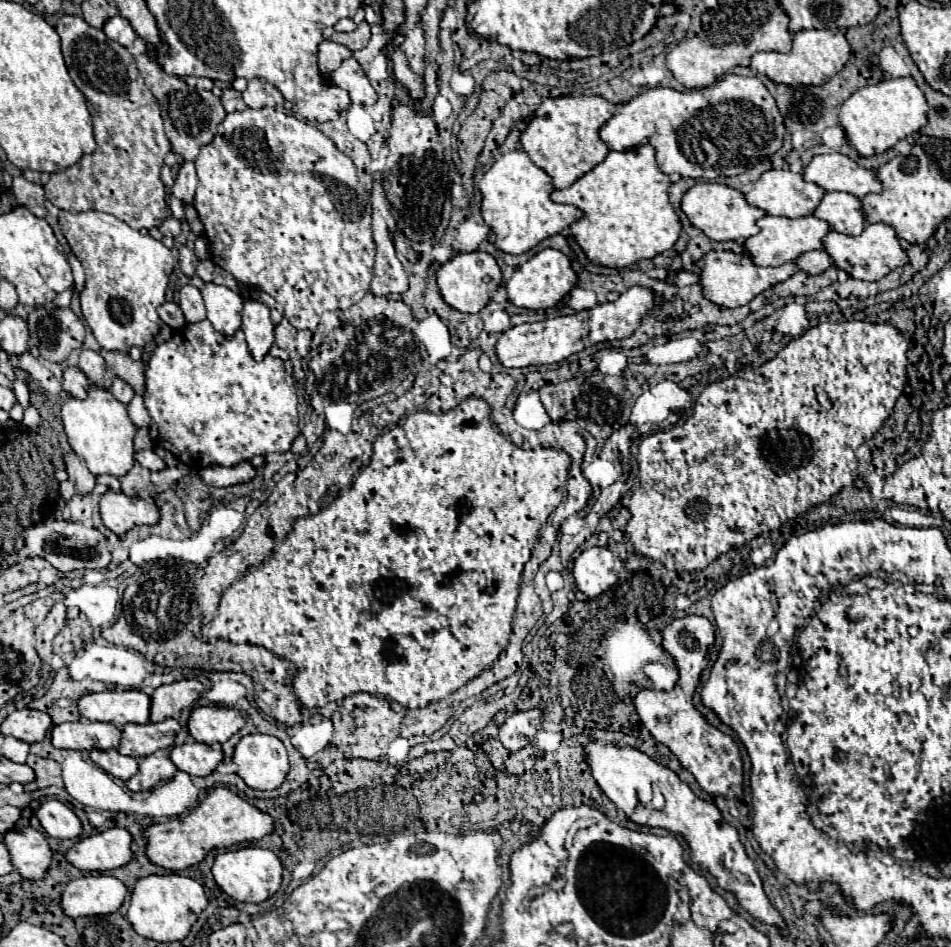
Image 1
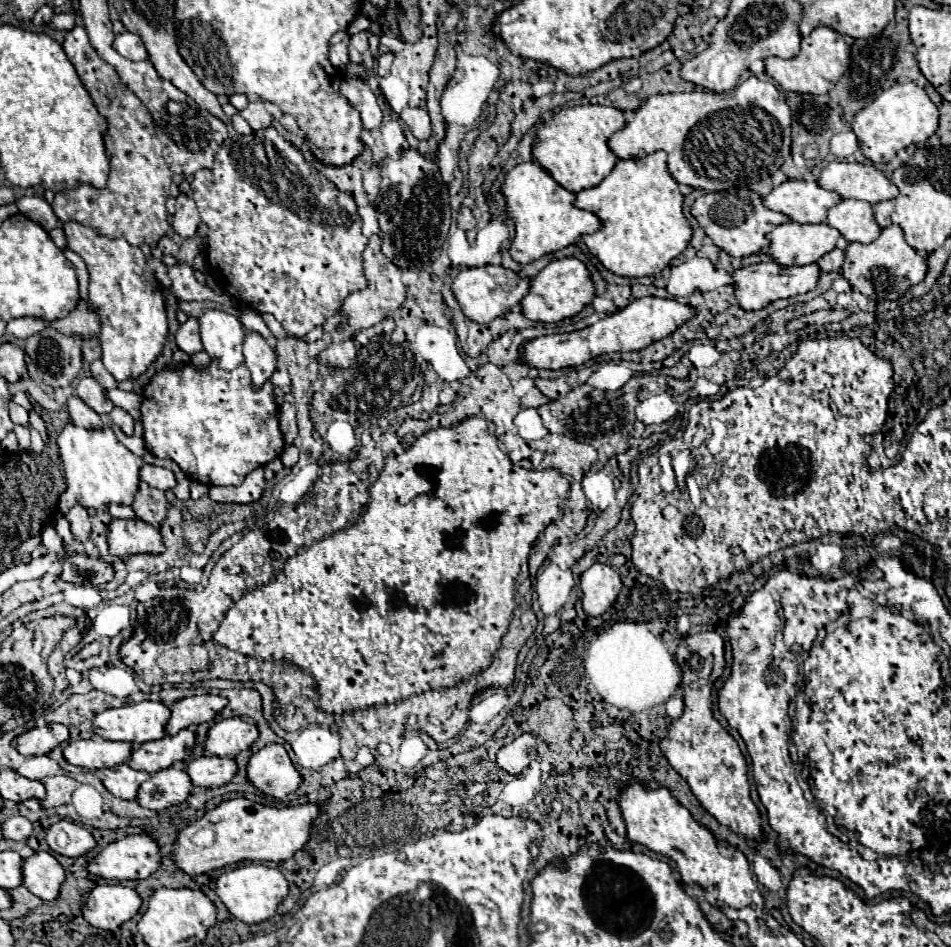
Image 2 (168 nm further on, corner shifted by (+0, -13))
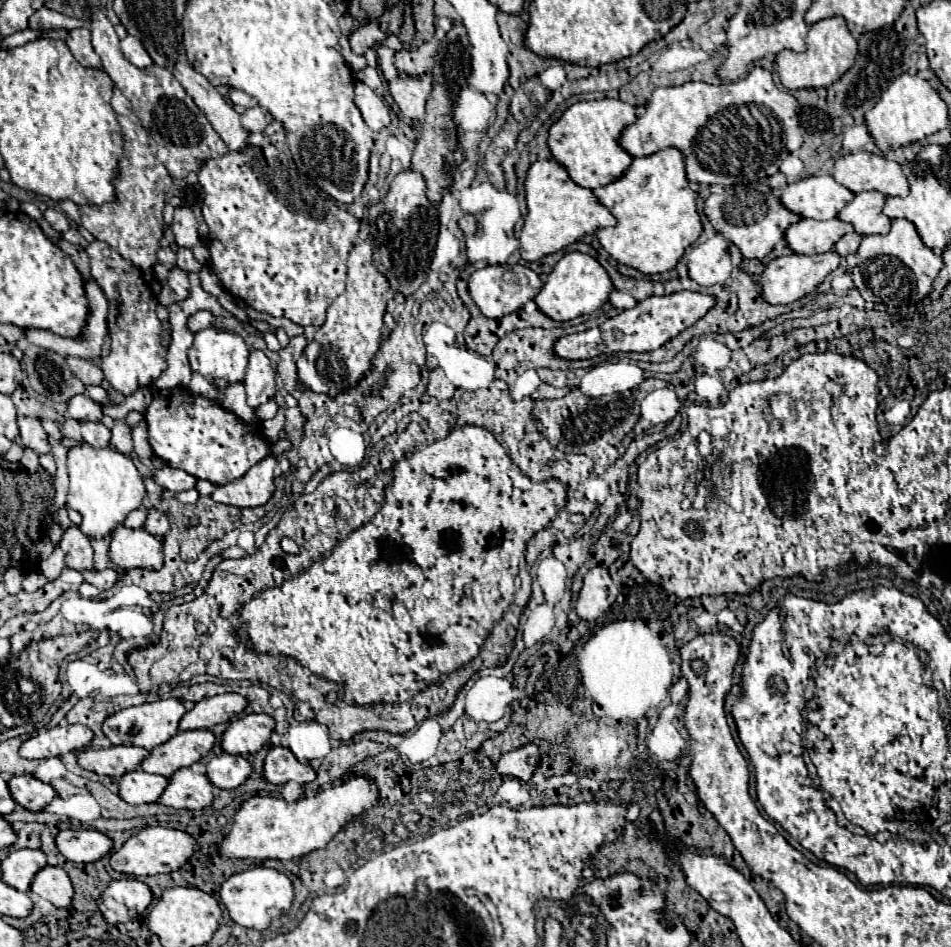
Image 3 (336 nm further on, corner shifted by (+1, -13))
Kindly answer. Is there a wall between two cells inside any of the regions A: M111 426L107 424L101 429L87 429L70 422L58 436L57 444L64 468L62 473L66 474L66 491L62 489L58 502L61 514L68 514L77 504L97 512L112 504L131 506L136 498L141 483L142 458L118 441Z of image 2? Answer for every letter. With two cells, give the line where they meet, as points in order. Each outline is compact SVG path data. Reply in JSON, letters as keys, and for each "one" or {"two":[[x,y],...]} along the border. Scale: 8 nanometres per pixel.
{"A":"one"}

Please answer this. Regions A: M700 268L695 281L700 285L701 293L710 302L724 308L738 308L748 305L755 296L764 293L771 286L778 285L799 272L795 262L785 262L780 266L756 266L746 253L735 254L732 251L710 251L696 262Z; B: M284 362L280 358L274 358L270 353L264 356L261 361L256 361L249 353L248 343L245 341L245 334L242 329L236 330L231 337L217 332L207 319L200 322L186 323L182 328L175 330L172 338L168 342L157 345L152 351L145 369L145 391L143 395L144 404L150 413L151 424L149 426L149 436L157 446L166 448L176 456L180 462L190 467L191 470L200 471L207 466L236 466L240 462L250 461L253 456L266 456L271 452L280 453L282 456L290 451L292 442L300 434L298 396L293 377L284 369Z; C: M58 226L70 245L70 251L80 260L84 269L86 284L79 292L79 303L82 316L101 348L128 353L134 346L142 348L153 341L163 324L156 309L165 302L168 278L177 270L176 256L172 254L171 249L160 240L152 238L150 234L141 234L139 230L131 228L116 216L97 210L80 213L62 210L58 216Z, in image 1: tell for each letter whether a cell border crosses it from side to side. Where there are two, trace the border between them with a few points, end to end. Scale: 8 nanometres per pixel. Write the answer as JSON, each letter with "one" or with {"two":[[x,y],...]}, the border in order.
{"A":"one","B":"one","C":"one"}

